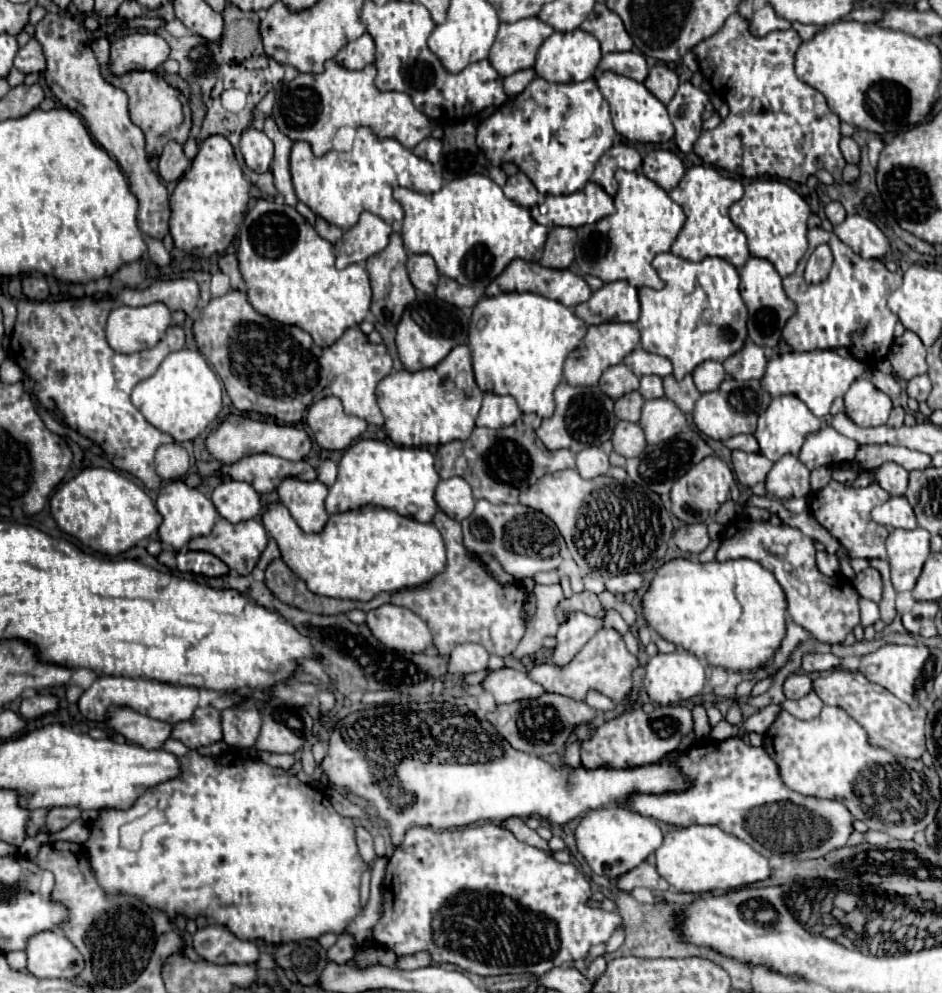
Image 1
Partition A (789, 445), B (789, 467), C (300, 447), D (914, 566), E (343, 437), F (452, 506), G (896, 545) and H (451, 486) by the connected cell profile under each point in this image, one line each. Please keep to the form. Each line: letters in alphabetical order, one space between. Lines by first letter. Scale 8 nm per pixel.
A
B
C
D G
E
F H

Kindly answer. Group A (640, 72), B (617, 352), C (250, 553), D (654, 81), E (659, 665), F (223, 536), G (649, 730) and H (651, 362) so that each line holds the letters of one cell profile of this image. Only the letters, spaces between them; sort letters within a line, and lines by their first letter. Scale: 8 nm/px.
A
B
C F
D
E
G
H

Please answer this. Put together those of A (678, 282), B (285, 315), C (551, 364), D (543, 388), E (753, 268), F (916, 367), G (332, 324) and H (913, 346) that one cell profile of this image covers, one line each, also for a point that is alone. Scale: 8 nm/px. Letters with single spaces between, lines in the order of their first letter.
A
B G
C D
E
F H

